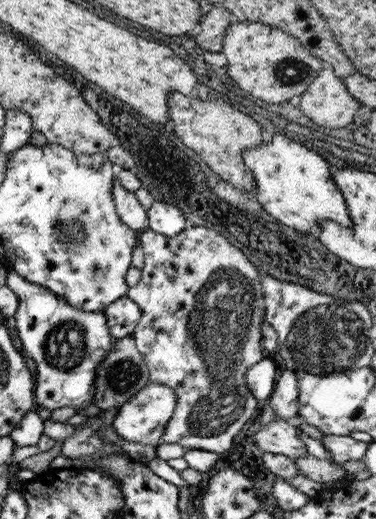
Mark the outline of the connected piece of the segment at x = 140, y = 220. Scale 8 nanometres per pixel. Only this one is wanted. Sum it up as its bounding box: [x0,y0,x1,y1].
[111,163,147,233]

